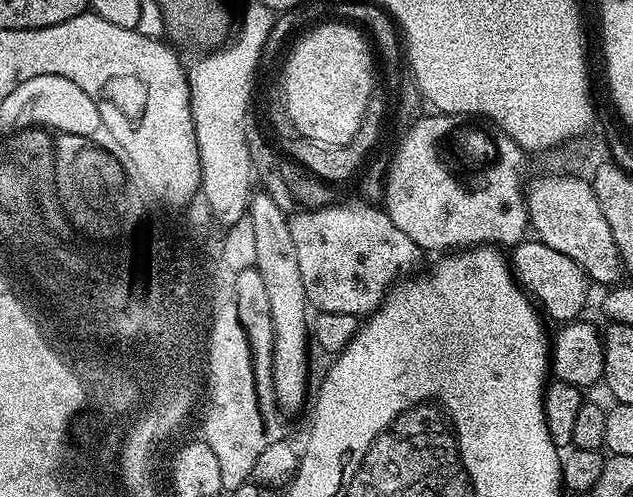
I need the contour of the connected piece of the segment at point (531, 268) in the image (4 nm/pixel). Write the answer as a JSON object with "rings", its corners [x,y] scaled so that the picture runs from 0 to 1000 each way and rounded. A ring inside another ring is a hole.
{"rings":[[[828,481],[806,503],[804,531],[828,590],[842,600],[866,640],[870,636],[882,650],[894,650],[919,632],[915,628],[927,614],[930,559],[919,537],[899,521],[899,513],[886,513],[886,505],[874,505],[874,497],[861,497],[861,489],[848,481]]]}

